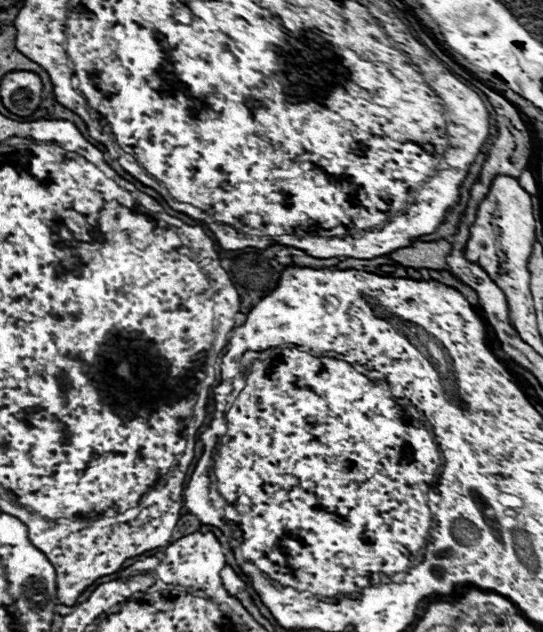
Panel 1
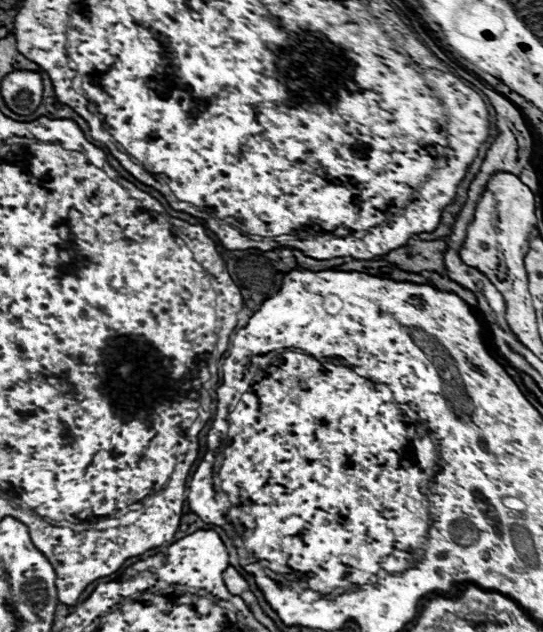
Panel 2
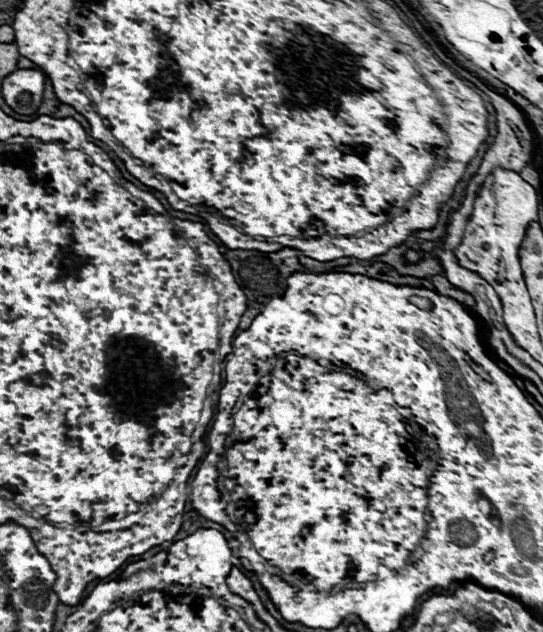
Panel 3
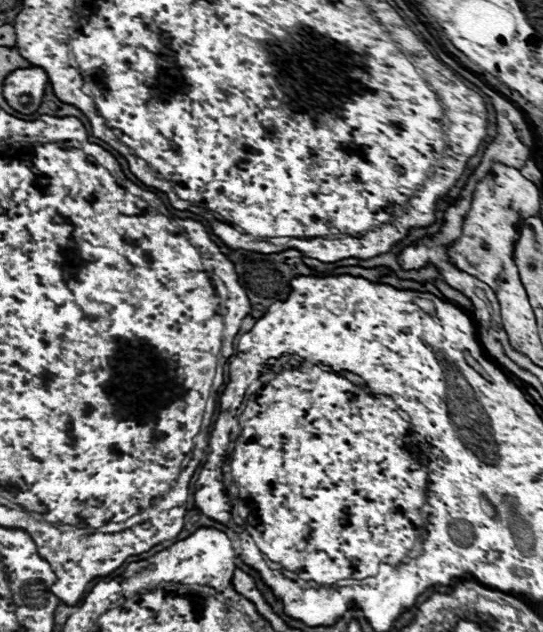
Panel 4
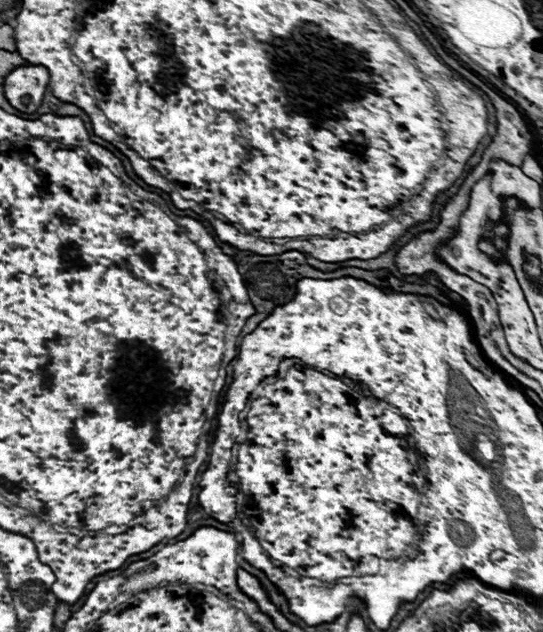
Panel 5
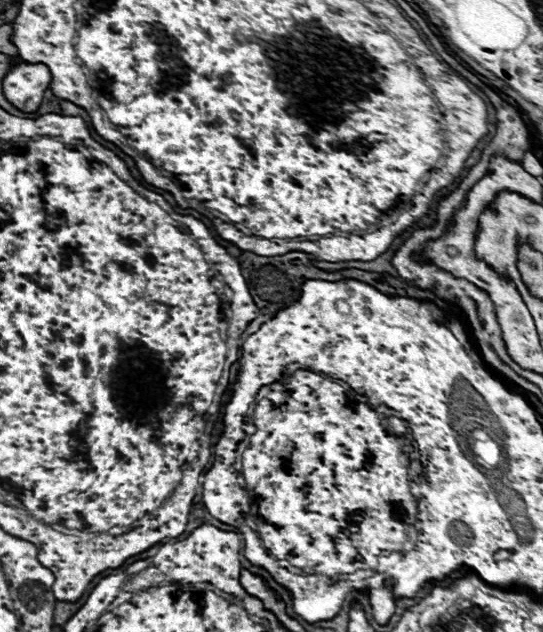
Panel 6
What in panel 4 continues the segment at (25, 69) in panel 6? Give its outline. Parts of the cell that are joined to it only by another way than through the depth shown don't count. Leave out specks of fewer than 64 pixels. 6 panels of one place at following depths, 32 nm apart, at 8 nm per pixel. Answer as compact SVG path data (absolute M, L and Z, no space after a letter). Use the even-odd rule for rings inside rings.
M18 68L4 78L4 98L20 114L34 114L42 102L48 76L42 68Z

